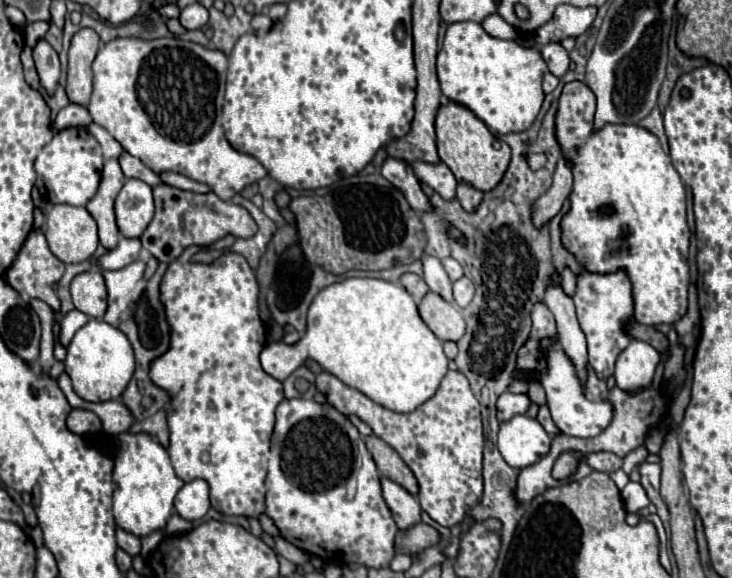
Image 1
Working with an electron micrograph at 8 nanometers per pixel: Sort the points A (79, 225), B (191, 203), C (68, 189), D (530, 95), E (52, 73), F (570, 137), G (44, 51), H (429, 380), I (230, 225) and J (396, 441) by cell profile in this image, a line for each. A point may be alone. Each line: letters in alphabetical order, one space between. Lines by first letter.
A
B I
C
D
E G
F
H
J

